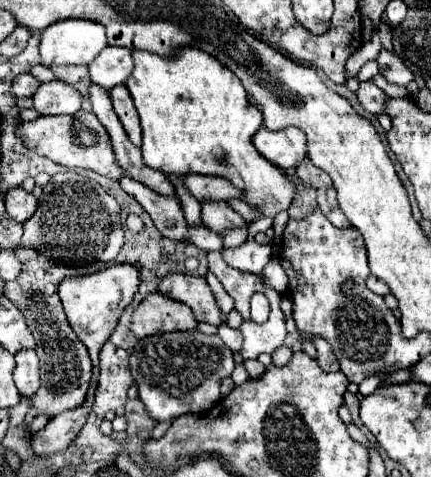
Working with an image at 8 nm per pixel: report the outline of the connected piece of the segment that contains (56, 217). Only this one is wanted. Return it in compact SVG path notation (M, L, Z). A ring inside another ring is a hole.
M65 171L51 177L51 181L43 187L35 215L23 227L25 233L21 245L35 249L41 257L47 257L51 265L85 267L97 261L111 263L123 247L119 203L95 179L83 177L77 171Z

